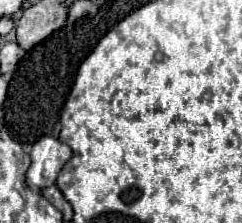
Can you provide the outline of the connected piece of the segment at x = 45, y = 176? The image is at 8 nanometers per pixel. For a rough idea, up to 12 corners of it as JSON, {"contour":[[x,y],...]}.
{"contour":[[46,135],[34,143],[26,171],[32,189],[56,183],[72,149]]}

